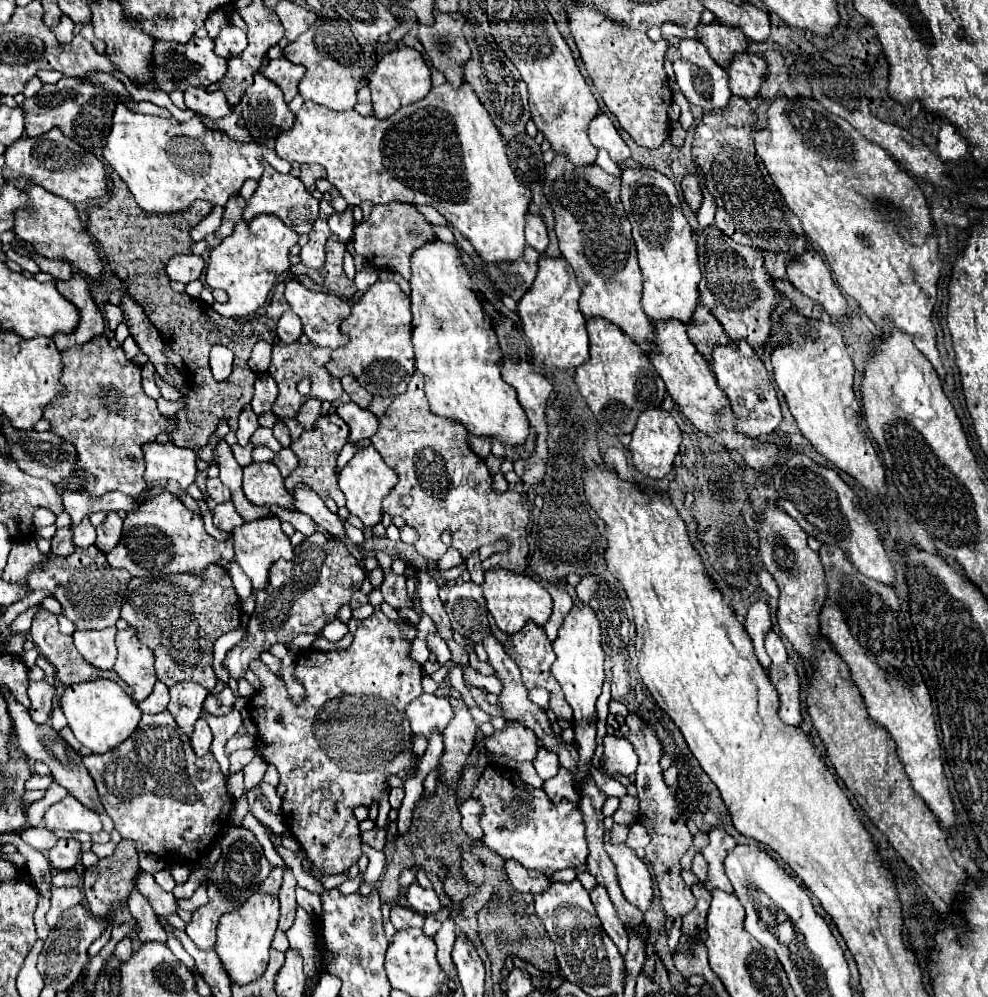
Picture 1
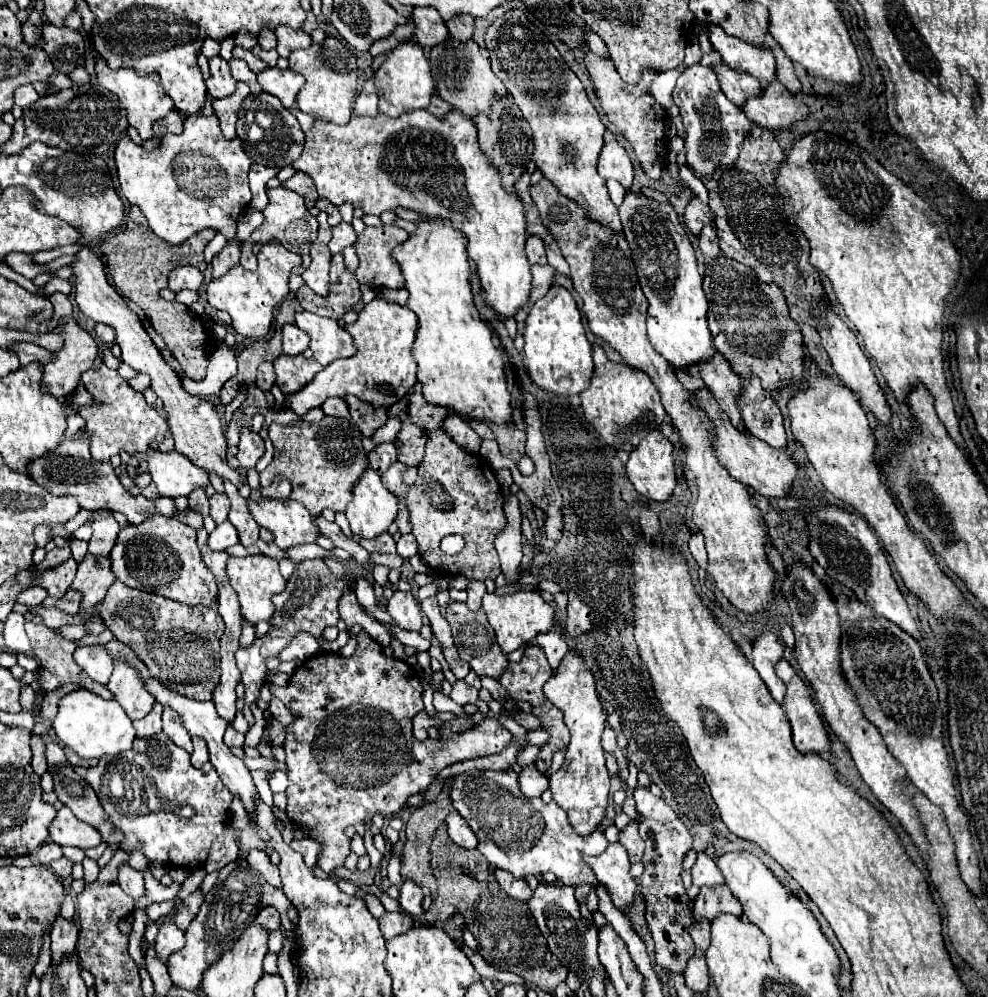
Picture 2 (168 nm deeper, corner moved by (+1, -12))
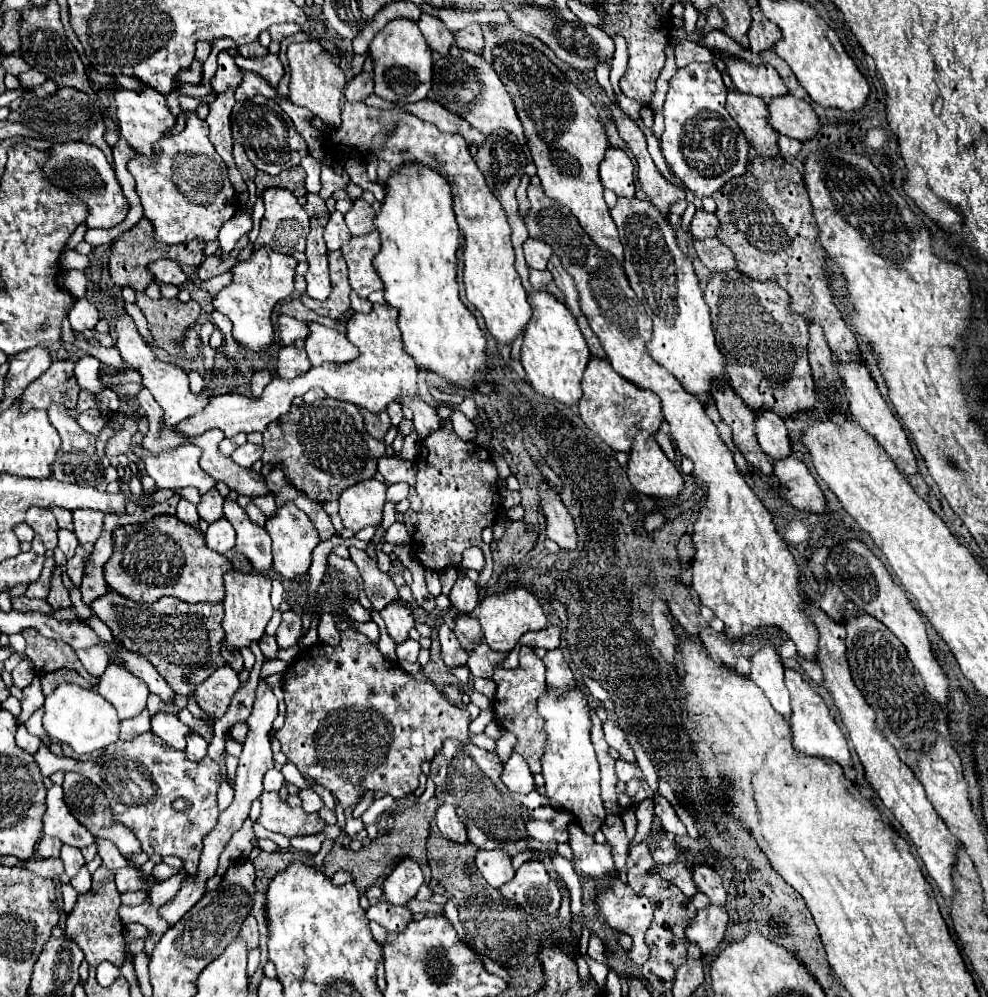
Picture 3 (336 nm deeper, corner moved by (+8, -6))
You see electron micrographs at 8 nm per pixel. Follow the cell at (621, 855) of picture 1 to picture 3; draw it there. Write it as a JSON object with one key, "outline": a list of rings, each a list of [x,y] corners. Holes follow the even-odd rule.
{"outline":[[[577,824],[569,826],[569,846],[575,852],[575,870],[585,876],[603,880],[615,868],[611,846],[607,842],[597,844],[593,836],[587,836]]]}

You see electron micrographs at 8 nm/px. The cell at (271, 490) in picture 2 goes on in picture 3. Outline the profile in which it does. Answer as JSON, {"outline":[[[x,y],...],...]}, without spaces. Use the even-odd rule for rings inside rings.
{"outline":[[[271,492],[265,496],[255,496],[255,498],[251,498],[251,502],[255,502],[265,516],[271,516],[275,512],[275,498]]]}

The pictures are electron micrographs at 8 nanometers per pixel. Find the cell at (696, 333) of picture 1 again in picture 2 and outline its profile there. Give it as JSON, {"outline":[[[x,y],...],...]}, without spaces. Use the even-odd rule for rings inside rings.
{"outline":[[[716,352],[714,360],[706,362],[706,364],[700,364],[698,370],[700,370],[700,376],[706,382],[708,390],[712,392],[712,396],[716,398],[720,408],[728,414],[732,424],[738,430],[746,430],[744,420],[740,416],[740,408],[736,404],[736,400],[740,398],[742,378],[736,376],[736,372],[730,368],[728,360],[720,352]]]}

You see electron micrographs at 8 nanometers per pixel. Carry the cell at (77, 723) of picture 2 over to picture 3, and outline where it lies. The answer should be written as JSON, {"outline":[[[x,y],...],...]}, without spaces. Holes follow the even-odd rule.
{"outline":[[[61,684],[45,698],[43,726],[53,740],[69,744],[77,754],[89,754],[119,740],[119,718],[111,702],[99,692],[75,684]]]}

